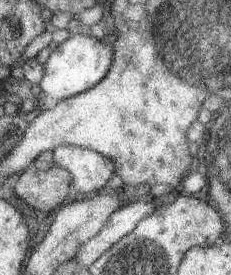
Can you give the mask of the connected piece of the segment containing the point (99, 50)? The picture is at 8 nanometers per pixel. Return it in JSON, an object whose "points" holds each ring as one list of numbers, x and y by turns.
{"points":[[70,35,50,52,48,60,42,65,43,76,38,82,41,95,62,101,95,86,109,70,111,46,99,44,94,38,85,35]]}

